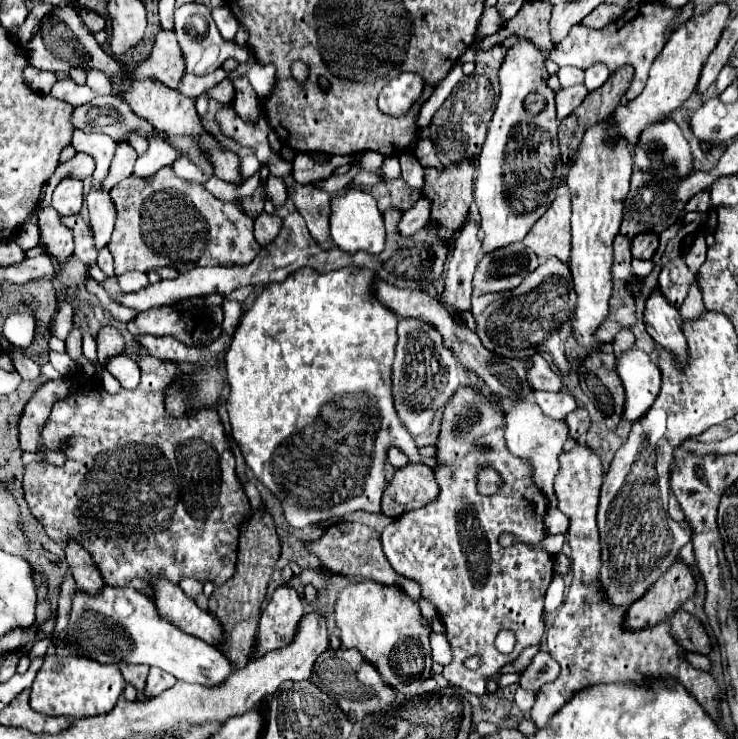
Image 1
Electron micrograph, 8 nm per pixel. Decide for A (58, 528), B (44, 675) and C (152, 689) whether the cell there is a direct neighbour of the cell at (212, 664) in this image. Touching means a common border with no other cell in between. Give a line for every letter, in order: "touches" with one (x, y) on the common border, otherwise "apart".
A: touches (134, 590)
B: touches (88, 658)
C: touches (165, 671)

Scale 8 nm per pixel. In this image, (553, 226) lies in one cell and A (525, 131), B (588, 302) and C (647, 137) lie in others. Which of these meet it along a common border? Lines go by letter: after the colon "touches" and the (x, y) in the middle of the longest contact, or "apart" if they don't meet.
A: touches (543, 214)
B: touches (570, 221)
C: apart

